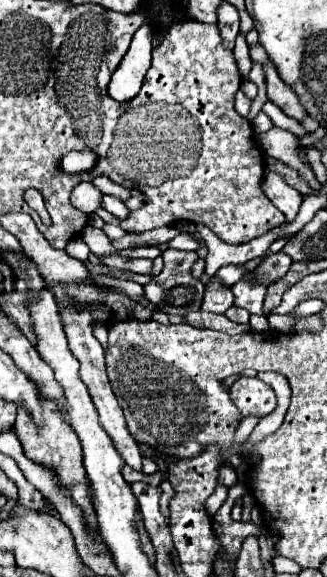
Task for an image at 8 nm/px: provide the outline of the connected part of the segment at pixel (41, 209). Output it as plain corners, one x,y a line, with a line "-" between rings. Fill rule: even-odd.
30,188
30,190
24,194
24,200
26,200
26,204
28,204
32,210
38,212
38,216
40,216
42,220
50,220
48,212
46,212
46,206
44,206
44,200
42,200
42,194
40,194
38,190
32,190
32,188

